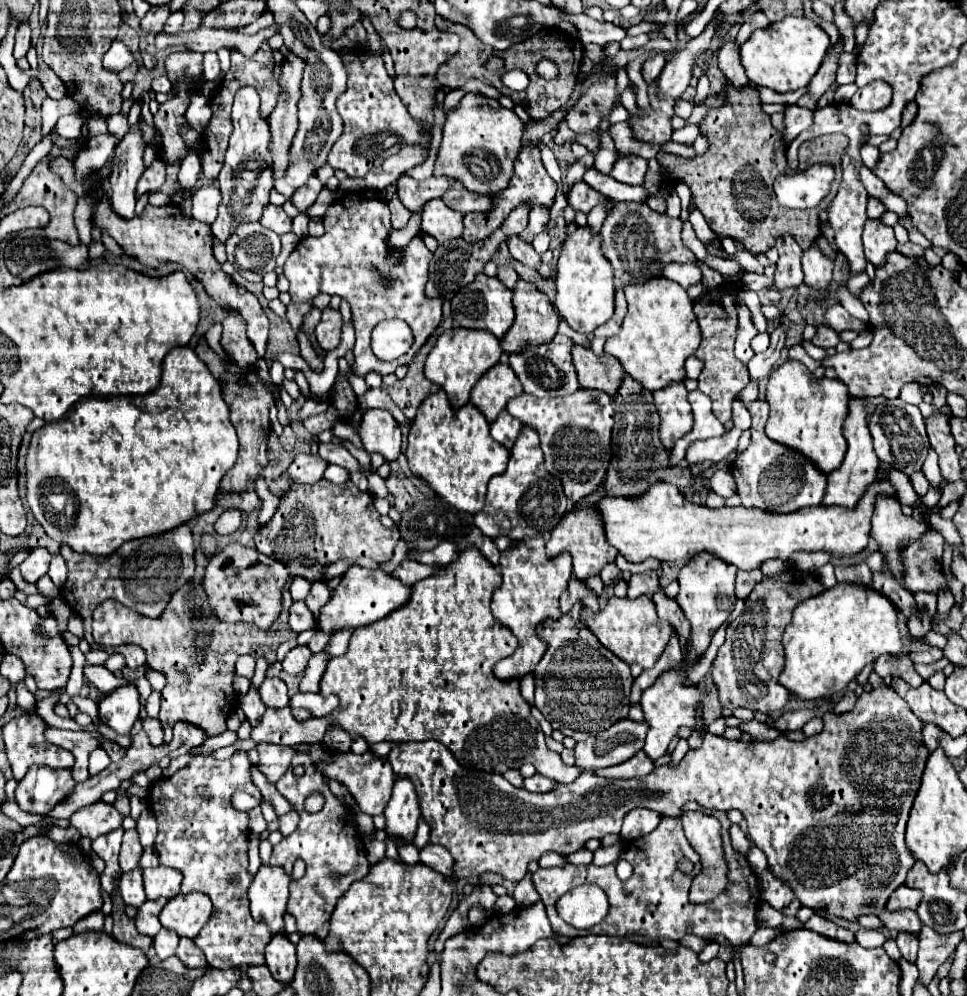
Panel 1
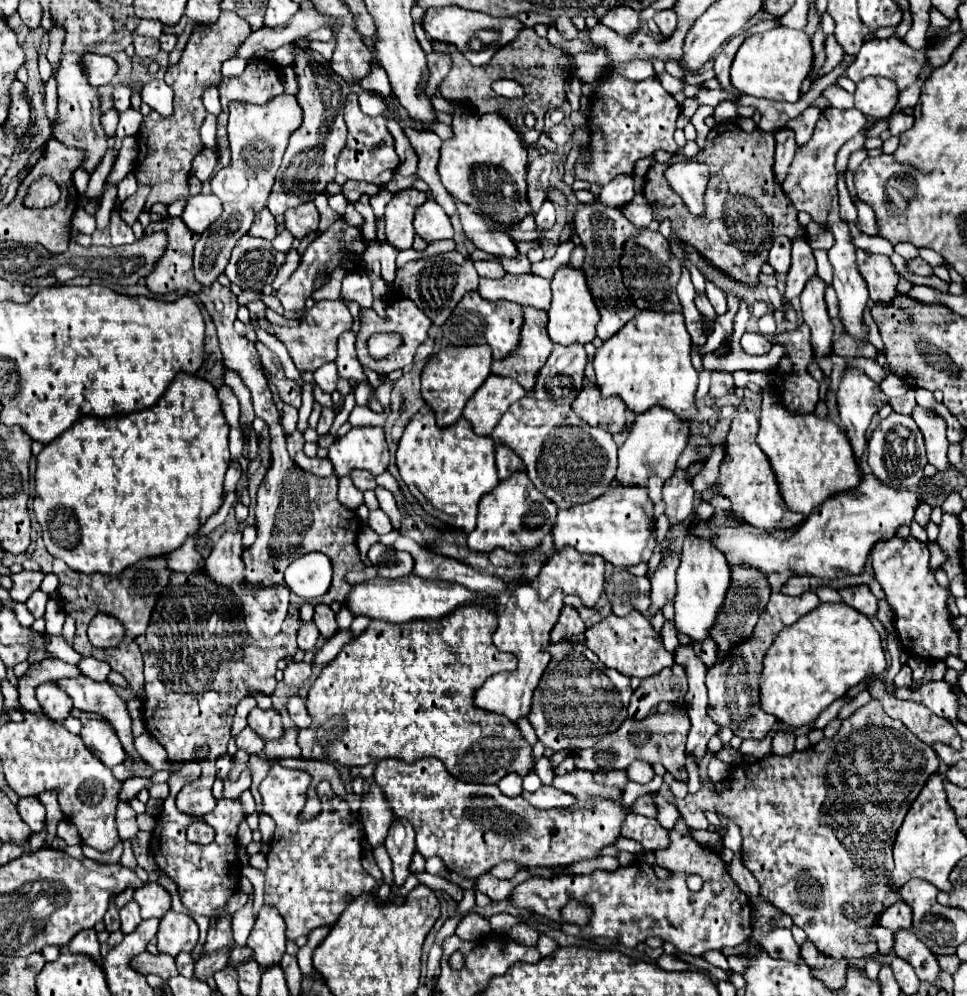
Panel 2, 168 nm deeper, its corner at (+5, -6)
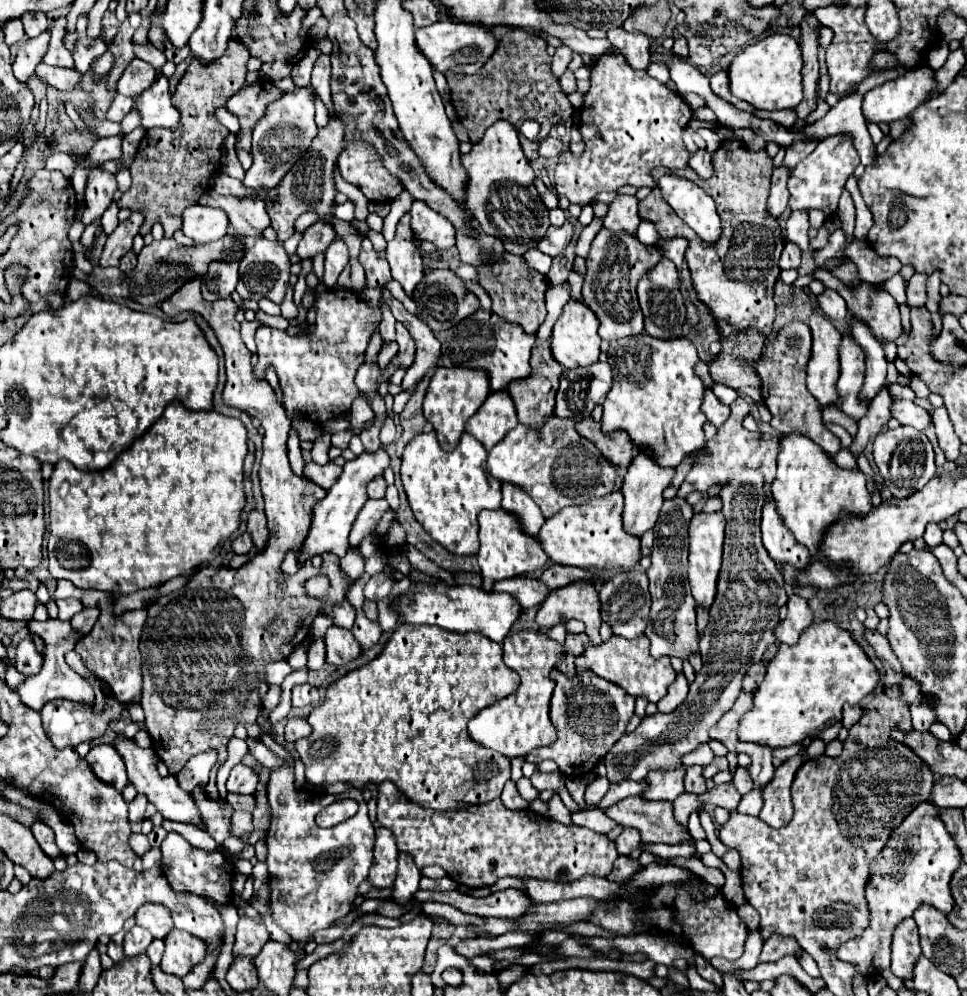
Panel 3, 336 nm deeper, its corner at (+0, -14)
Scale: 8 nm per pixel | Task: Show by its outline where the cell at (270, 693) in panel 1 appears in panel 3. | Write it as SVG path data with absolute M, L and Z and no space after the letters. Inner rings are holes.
M248 738L248 746L250 746L250 754L258 760L258 764L262 768L268 768L272 772L272 770L278 770L282 766L282 760L268 746L264 746L262 742L258 742L254 738Z

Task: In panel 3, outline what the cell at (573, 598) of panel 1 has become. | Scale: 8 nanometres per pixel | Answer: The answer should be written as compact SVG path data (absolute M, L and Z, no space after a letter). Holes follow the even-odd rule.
M568 634L564 642L564 652L578 656L586 650L586 646L590 646L590 640L586 638L586 634Z

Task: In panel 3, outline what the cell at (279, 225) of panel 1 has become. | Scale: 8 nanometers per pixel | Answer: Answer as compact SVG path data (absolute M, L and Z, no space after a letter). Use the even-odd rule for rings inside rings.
M206 192L198 204L216 206L228 214L230 228L238 236L244 236L248 242L258 238L264 228L270 226L270 218L266 214L266 204L260 200L252 200L246 196L222 196L216 192Z

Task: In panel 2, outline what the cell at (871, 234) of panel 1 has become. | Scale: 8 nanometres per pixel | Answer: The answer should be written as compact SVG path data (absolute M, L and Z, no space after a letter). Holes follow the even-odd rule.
M859 248L857 266L869 286L869 298L873 302L889 302L895 296L899 274L897 274L895 266L891 264L889 256L869 254Z

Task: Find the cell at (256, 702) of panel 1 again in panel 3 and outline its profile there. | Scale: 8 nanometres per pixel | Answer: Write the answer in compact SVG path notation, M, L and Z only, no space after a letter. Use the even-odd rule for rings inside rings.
M236 764L230 772L226 788L228 792L234 792L234 794L254 794L256 784L258 784L258 776L252 772L252 768L244 764Z

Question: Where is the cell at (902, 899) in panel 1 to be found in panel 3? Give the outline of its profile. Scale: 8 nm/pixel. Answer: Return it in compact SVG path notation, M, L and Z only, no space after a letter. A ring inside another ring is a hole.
M912 918L898 924L892 940L892 974L902 980L914 978L914 964L922 956L918 926Z

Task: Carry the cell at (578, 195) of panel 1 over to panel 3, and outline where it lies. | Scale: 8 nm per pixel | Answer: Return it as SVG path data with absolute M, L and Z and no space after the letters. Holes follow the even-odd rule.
M602 228L592 240L590 254L586 258L588 274L584 278L582 296L586 306L596 314L600 322L600 336L604 340L618 340L626 336L638 336L644 332L644 316L638 304L636 286L638 280L658 264L662 258L658 246L646 246L634 236L624 232L610 232Z

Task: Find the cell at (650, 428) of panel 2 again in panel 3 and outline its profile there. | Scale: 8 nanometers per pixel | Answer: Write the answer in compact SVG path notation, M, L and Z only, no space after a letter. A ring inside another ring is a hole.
M642 452L636 454L630 468L626 470L624 484L622 484L624 528L626 528L626 532L640 538L644 532L654 528L654 524L658 520L658 514L660 514L660 508L662 508L662 502L664 502L662 492L670 484L672 476L674 476L674 468L658 468L658 464L652 458L648 458L646 454L642 454Z

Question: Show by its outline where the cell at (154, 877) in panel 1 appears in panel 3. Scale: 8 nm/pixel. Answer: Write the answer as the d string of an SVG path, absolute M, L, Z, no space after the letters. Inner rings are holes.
M144 904L136 912L136 924L146 928L154 938L160 938L160 940L164 940L174 926L168 908L164 908L162 904Z

